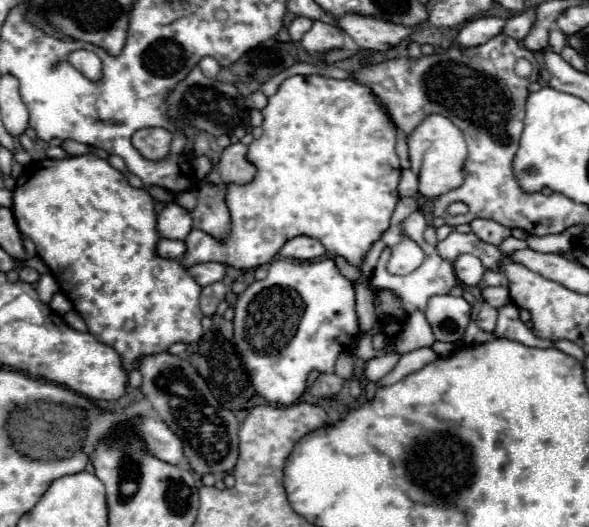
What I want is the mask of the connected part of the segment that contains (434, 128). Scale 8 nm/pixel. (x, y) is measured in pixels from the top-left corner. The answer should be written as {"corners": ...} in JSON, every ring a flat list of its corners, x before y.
{"corners":[[430,115,426,117,410,135,410,163,412,171,418,175,418,191,426,197,444,195,464,183,464,161,468,155,466,141,460,129,448,121,444,115]]}

